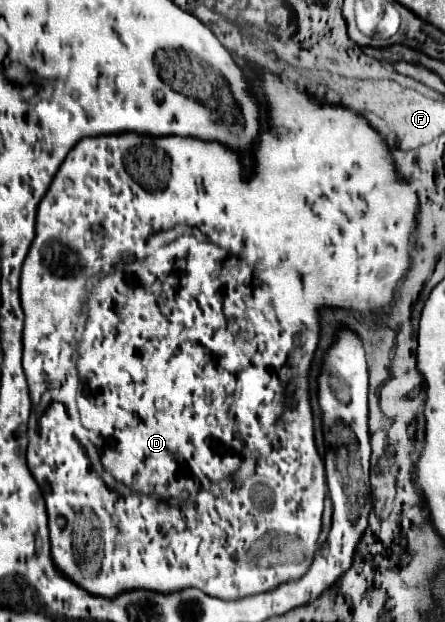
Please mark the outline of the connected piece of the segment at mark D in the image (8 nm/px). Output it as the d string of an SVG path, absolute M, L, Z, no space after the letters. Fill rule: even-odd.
M264 71L264 73L262 73L262 79L260 79L260 81L252 81L252 89L254 89L254 93L256 93L256 95L258 95L258 97L260 97L260 95L262 95L262 97L260 97L260 99L262 99L262 101L264 101L264 103L266 103L266 105L268 105L268 109L270 109L270 111L268 111L268 125L266 125L266 127L262 127L262 135L260 135L260 145L258 145L258 149L256 149L256 167L254 167L254 171L252 171L252 175L250 175L250 177L248 177L248 179L244 179L244 177L242 177L242 165L240 165L240 159L238 159L238 157L236 157L236 155L234 155L234 153L232 153L232 151L230 151L230 149L226 149L226 147L224 147L224 145L220 145L220 143L206 143L206 141L198 141L198 139L190 139L190 137L156 137L156 139L150 139L150 137L142 137L142 135L136 135L136 133L122 133L122 135L110 135L110 137L106 137L106 135L102 135L102 137L86 137L86 139L82 139L82 141L78 141L78 145L76 145L76 147L74 147L74 149L72 149L72 151L70 151L70 153L68 153L68 155L66 155L66 161L64 161L64 163L62 163L62 165L60 165L60 169L58 169L58 173L56 173L56 177L54 177L54 181L52 181L52 185L50 185L50 189L48 189L48 191L46 191L46 195L44 195L44 199L42 199L42 201L40 201L40 205L38 205L38 215L36 215L36 239L34 239L34 243L32 243L32 247L30 247L30 253L28 253L28 257L26 257L26 261L24 261L24 263L23 263L23 266L22 266L22 271L21 271L21 276L20 276L20 300L21 300L21 306L22 306L22 309L23 309L23 312L24 312L24 315L26 315L26 319L24 319L24 328L23 328L23 334L22 334L22 342L23 342L23 356L22 356L22 366L23 366L23 370L24 370L24 373L26 373L26 379L28 379L28 387L30 387L30 399L32 399L32 413L30 413L30 423L28 423L28 439L30 439L30 443L28 443L28 469L30 469L30 473L32 473L32 475L34 475L34 479L36 479L36 481L38 481L38 485L40 485L40 489L42 489L42 495L44 495L44 501L46 501L46 511L48 511L48 527L50 527L50 541L52 541L52 559L54 559L54 563L56 563L56 567L58 567L58 569L60 569L60 571L62 571L62 573L64 573L64 575L68 575L68 577L70 577L70 579L72 579L72 581L76 581L76 583L78 583L78 585L82 585L82 589L86 589L86 591L88 591L88 593L92 593L92 595L102 595L102 597L116 597L116 593L122 593L122 591L128 591L128 589L148 589L148 591L160 591L160 593L172 593L172 591L178 591L178 589L186 589L186 587L196 587L196 589L200 589L200 591L206 591L206 595L214 595L214 597L220 597L220 599L242 599L242 597L248 597L248 595L256 595L256 593L262 593L262 591L270 591L270 589L274 589L274 587L278 587L278 585L280 585L280 583L286 583L286 581L290 581L290 579L298 579L298 577L302 577L302 575L304 575L304 573L306 573L306 571L308 571L308 567L310 567L310 563L312 563L312 557L314 557L314 551L316 551L316 547L318 547L318 545L316 545L316 543L318 543L318 535L320 535L320 525L322 525L322 509L324 509L324 497L326 497L326 479L324 479L324 461L322 461L322 457L320 457L320 453L318 453L318 449L316 449L316 445L314 445L314 427L312 427L312 411L310 411L310 401L308 401L308 373L309 373L309 369L310 369L310 367L311 367L311 363L312 363L312 360L313 360L313 358L314 358L314 355L315 355L315 352L316 352L316 350L317 350L317 347L318 347L318 333L320 333L320 330L321 330L321 326L320 326L320 320L319 320L319 311L320 311L320 307L326 307L326 305L328 305L328 307L342 307L342 309L350 309L350 311L356 311L356 313L372 313L372 311L378 311L378 309L380 309L380 307L388 307L388 305L390 305L390 303L392 303L392 301L394 301L394 289L396 289L396 285L398 285L398 283L400 283L400 281L402 281L402 277L404 277L404 273L406 273L406 271L408 271L408 267L410 267L410 253L408 253L408 251L410 251L410 239L412 239L412 233L414 233L414 227L416 227L416 203L418 203L418 199L416 199L416 191L414 191L414 187L412 187L412 183L408 183L408 181L398 181L398 177L396 177L396 171L394 171L394 161L392 161L392 157L390 157L390 151L388 151L388 147L386 147L386 143L384 143L384 139L382 139L382 137L380 137L380 135L378 135L378 133L376 133L376 131L374 131L374 129L372 129L372 127L370 127L370 125L368 125L368 123L366 123L366 121L364 121L364 119L362 119L362 117L360 117L360 115L358 115L358 113L356 113L356 111L352 111L352 109L346 109L346 107L336 107L336 105L324 105L324 103L318 103L318 101L316 101L316 99L312 99L312 97L310 97L310 95L308 95L308 93L306 93L306 91L304 91L304 89L300 89L300 87L296 87L296 85L294 85L294 83L284 83L284 81L280 81L280 77L276 77L276 75L272 75L272 73L270 73L270 71ZM160 233L168 233L168 237L170 237L170 239L174 239L174 241L172 241L172 245L168 245L168 243L166 243L166 245L160 245L160 247L150 247L150 243L148 243L148 241L150 241L150 239L152 239L152 237L156 237L156 235L160 235ZM294 347L298 347L298 349L300 349L300 353L302 353L302 361L300 361L300 365L298 365L298 371L296 371L296 375L294 375L294 377L292 377L292 381L290 381L290 383L292 383L292 385L294 385L294 389L292 389L292 393L288 393L288 391L290 391L290 387L288 387L288 381L286 381L286 383L284 383L284 381L280 381L280 377L278 377L278 371L280 371L280 367L284 367L284 365L286 365L286 359L288 359L288 353L290 353L290 351L292 351L292 349L294 349ZM54 389L58 389L58 390L59 390L59 395L52 395L52 393L50 393L50 391L54 391ZM262 425L264 425L264 431L262 431L262 433L266 433L266 437L270 437L270 443L272 443L272 451L270 451L270 453L264 453L264 463L262 463L262 457L260 457L260 459L258 459L258 463L256 463L256 473L254 473L254 475L252 475L252 479L248 479L248 483L220 483L220 481L222 481L222 479L228 479L228 477L232 477L232 473L234 473L234 471L236 471L236 469L238 469L238 463L240 463L240 453L242 453L242 451L240 451L240 449L242 449L242 447L244 447L244 439L246 439L246 437L248 437L248 433L252 433L252 431L254 431L254 429L262 429ZM110 477L114 477L114 479L116 479L116 481L120 481L120 483L122 483L122 485L126 485L126 487L130 487L130 489L132 489L132 491L138 491L138 493L144 493L144 495L150 495L150 493L152 493L152 495L158 495L158 497L160 497L160 499L162 499L162 501L124 501L124 497L122 497L122 495L120 495L120 493L118 493L118 491L114 491L114 489L110 489L110 487L108 487L108 485L106 485L106 481L112 481L112 479L110 479ZM204 489L208 489L208 491L206 491L206 499L200 499L200 497L198 497L198 495L200 495L200 491L204 491ZM188 491L190 491L190 495L189 495L189 496L188 496L188 499L192 499L192 493L196 493L196 499L194 499L194 501L176 501L176 499L178 499L178 497L186 497L186 495L188 495ZM92 511L94 511L94 515L96 515L96 521L94 521L94 523L88 523L88 521L86 521L86 519L92 519Z

